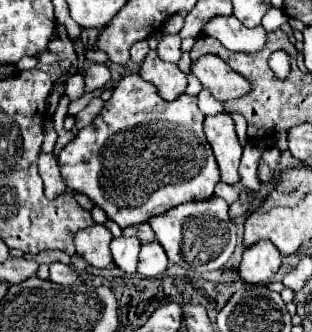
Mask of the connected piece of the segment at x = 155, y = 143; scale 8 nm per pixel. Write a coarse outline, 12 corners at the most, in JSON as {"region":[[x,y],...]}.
{"region":[[126,75],[60,151],[122,229],[210,199],[196,97]]}

